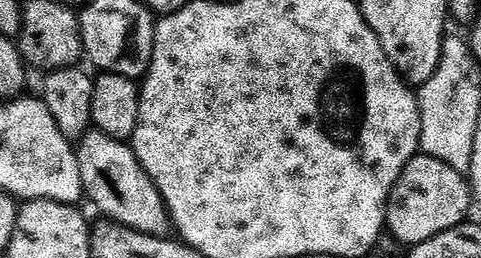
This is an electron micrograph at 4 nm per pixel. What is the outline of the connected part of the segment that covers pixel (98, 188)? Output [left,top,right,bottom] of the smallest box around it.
[76,129,172,237]

